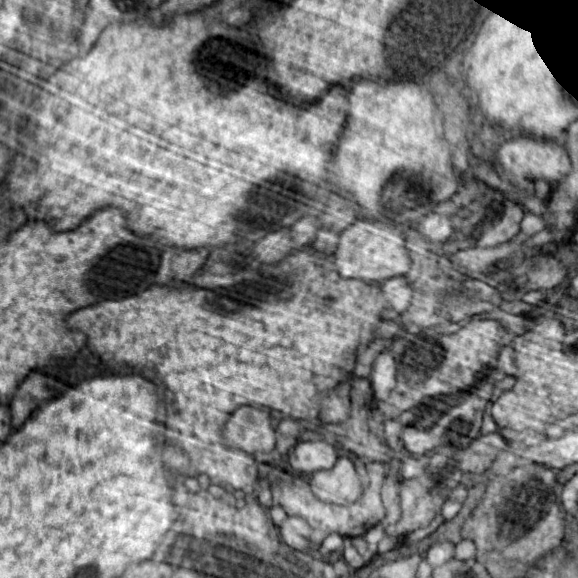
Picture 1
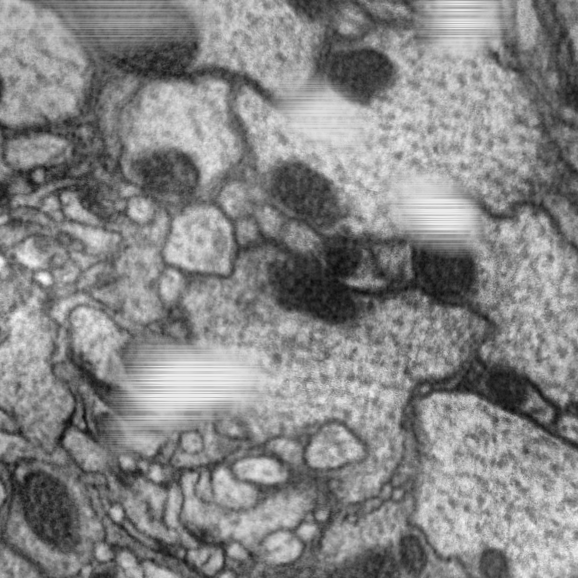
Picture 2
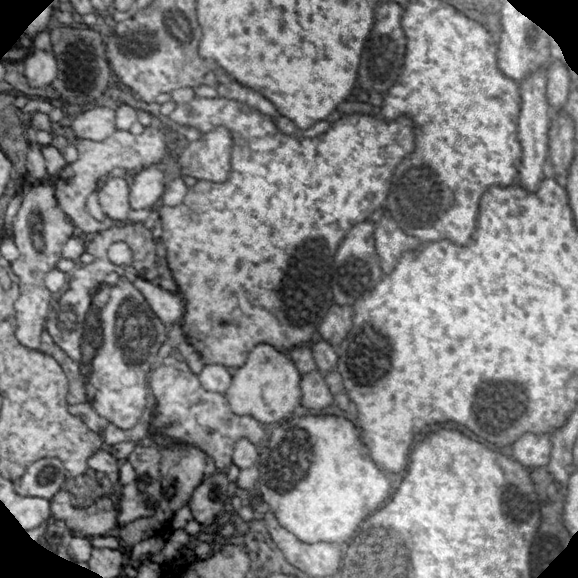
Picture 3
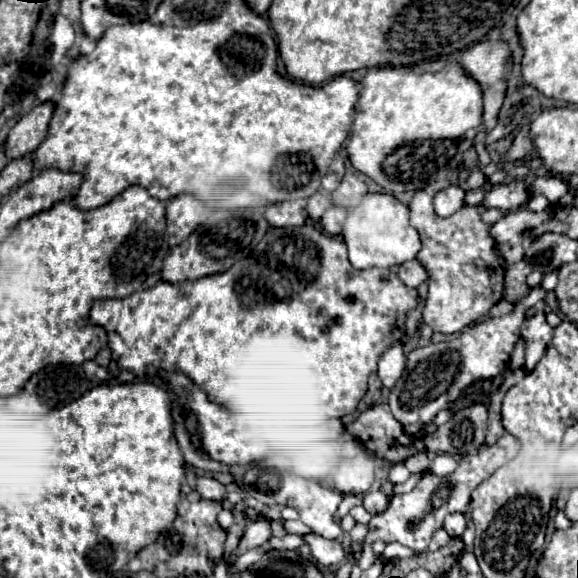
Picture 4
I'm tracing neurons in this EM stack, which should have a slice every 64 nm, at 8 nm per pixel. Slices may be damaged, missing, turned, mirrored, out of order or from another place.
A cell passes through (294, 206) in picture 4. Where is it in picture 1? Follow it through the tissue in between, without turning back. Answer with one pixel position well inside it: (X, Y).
(274, 247)

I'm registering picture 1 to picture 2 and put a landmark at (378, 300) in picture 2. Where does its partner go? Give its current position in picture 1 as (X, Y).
(197, 294)

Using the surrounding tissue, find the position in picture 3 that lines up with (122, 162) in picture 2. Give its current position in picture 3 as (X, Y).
(267, 498)

